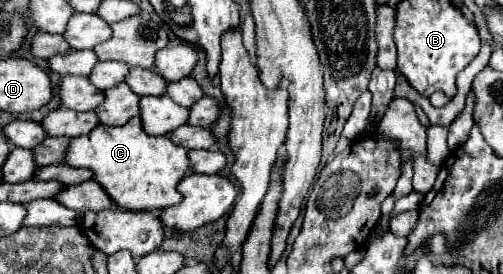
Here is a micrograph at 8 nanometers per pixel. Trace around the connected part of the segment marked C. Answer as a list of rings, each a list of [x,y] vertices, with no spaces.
[[[132,117],[126,125],[98,125],[86,135],[74,137],[66,149],[66,165],[90,169],[94,181],[102,185],[118,209],[144,211],[164,209],[180,201],[176,183],[188,171],[188,149],[172,145],[168,137],[150,137],[140,127],[140,117]]]

